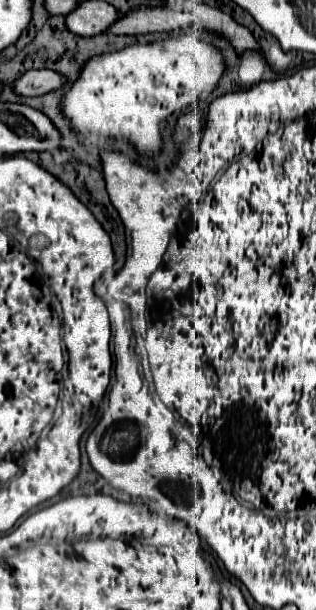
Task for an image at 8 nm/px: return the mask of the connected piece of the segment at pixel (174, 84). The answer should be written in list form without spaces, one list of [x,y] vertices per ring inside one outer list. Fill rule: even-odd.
[[[195,29],[177,39],[155,41],[149,45],[125,47],[117,53],[97,55],[83,65],[81,77],[71,83],[63,99],[63,113],[73,129],[83,137],[99,133],[105,137],[123,137],[141,153],[157,153],[161,145],[161,127],[171,113],[191,109],[201,93],[211,93],[225,71],[219,49],[203,43]]]

